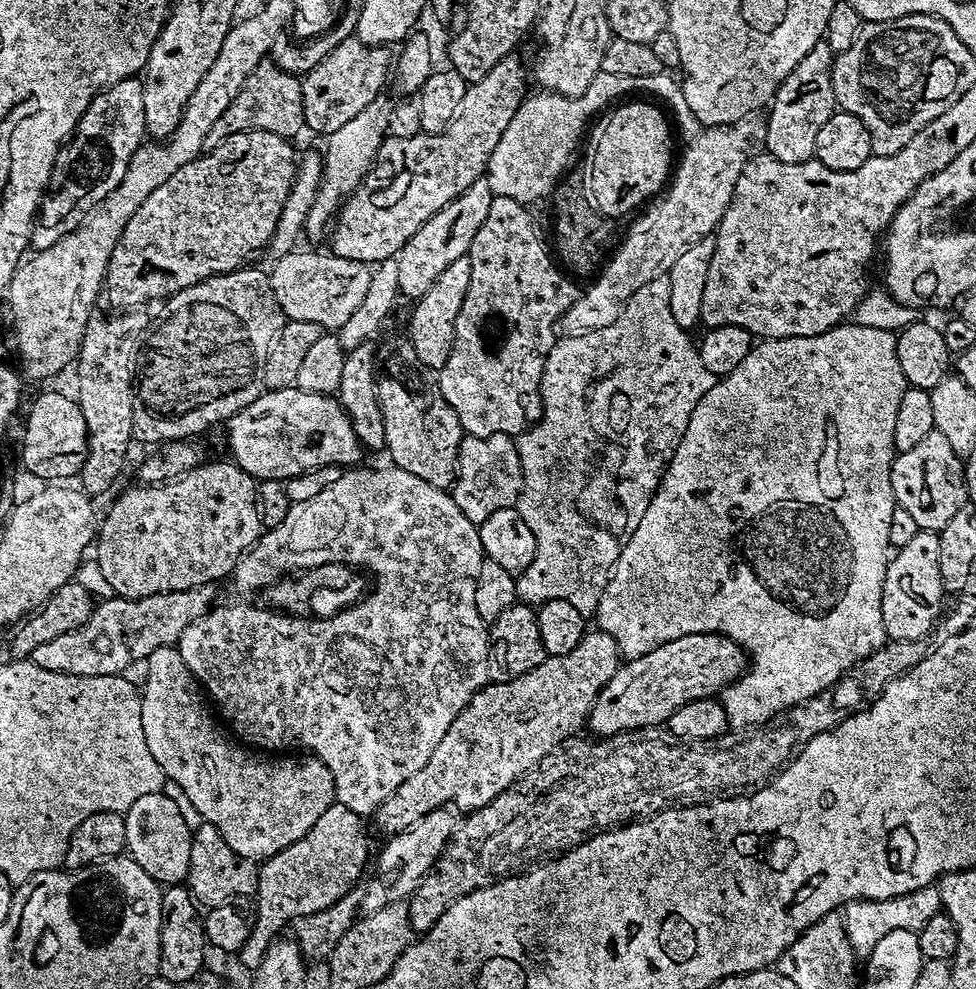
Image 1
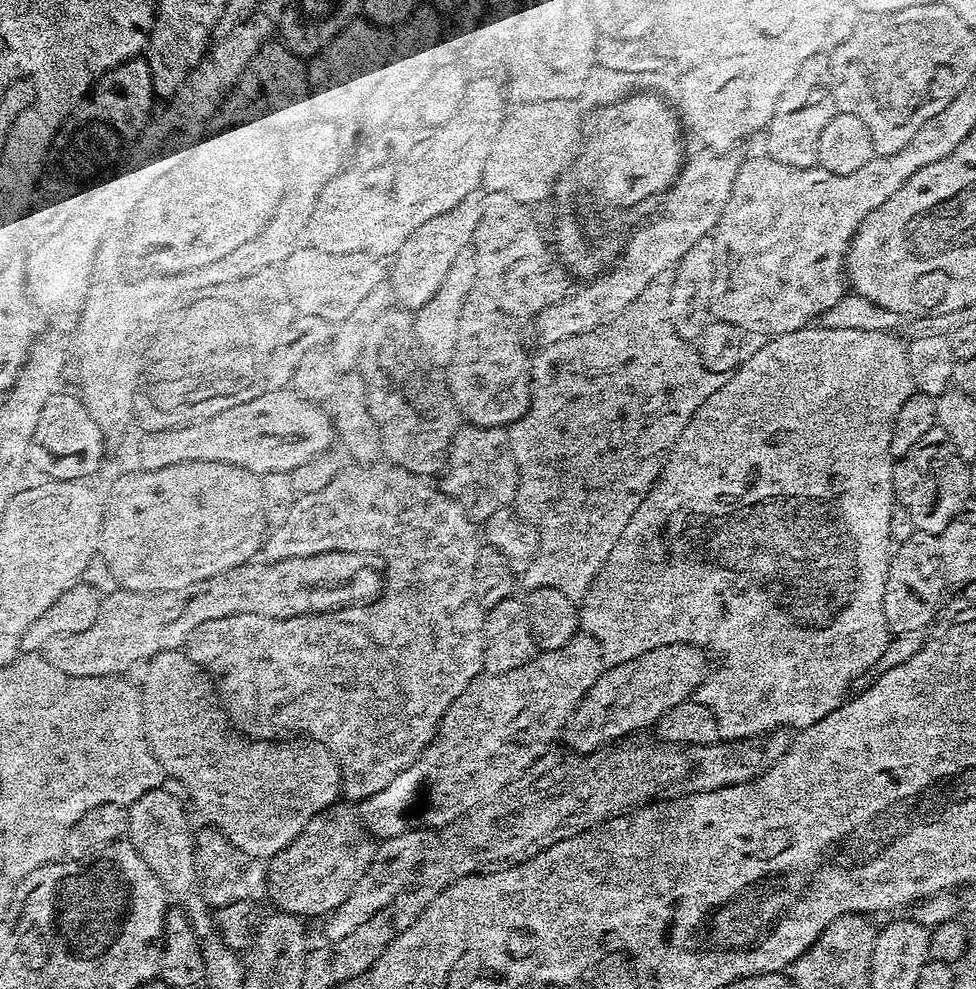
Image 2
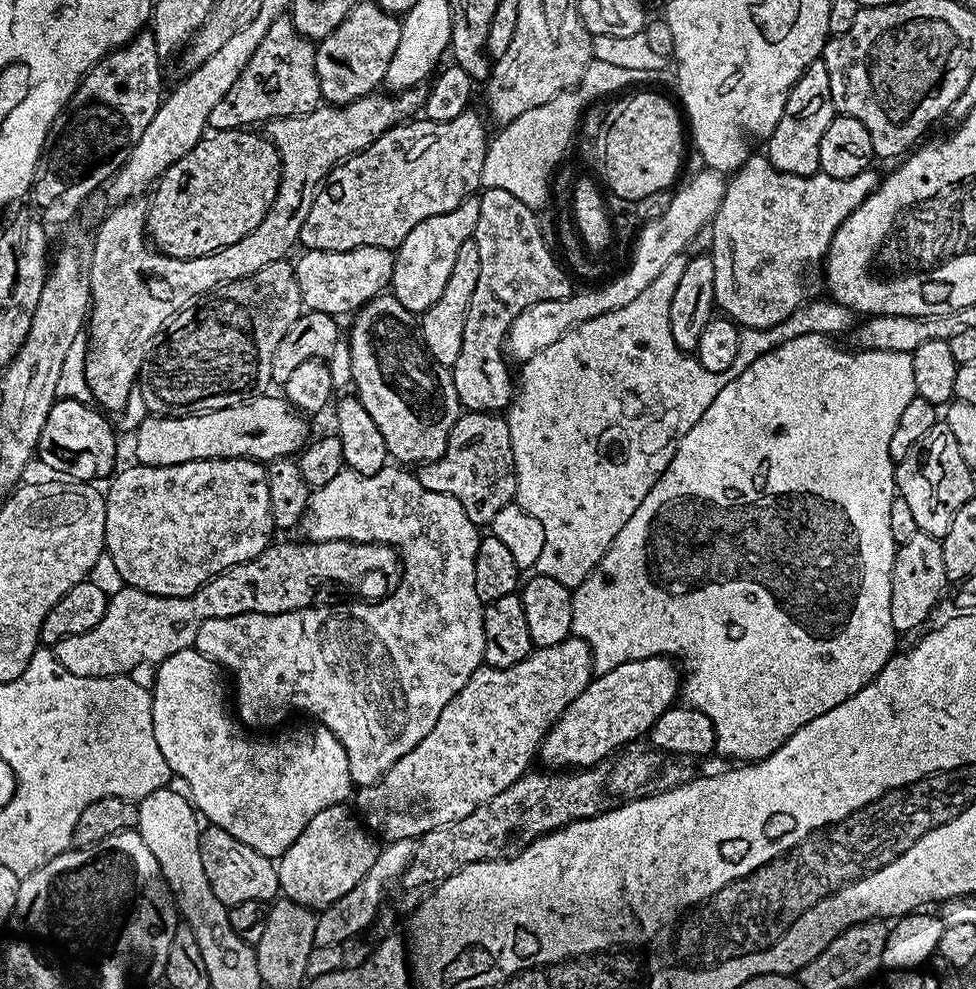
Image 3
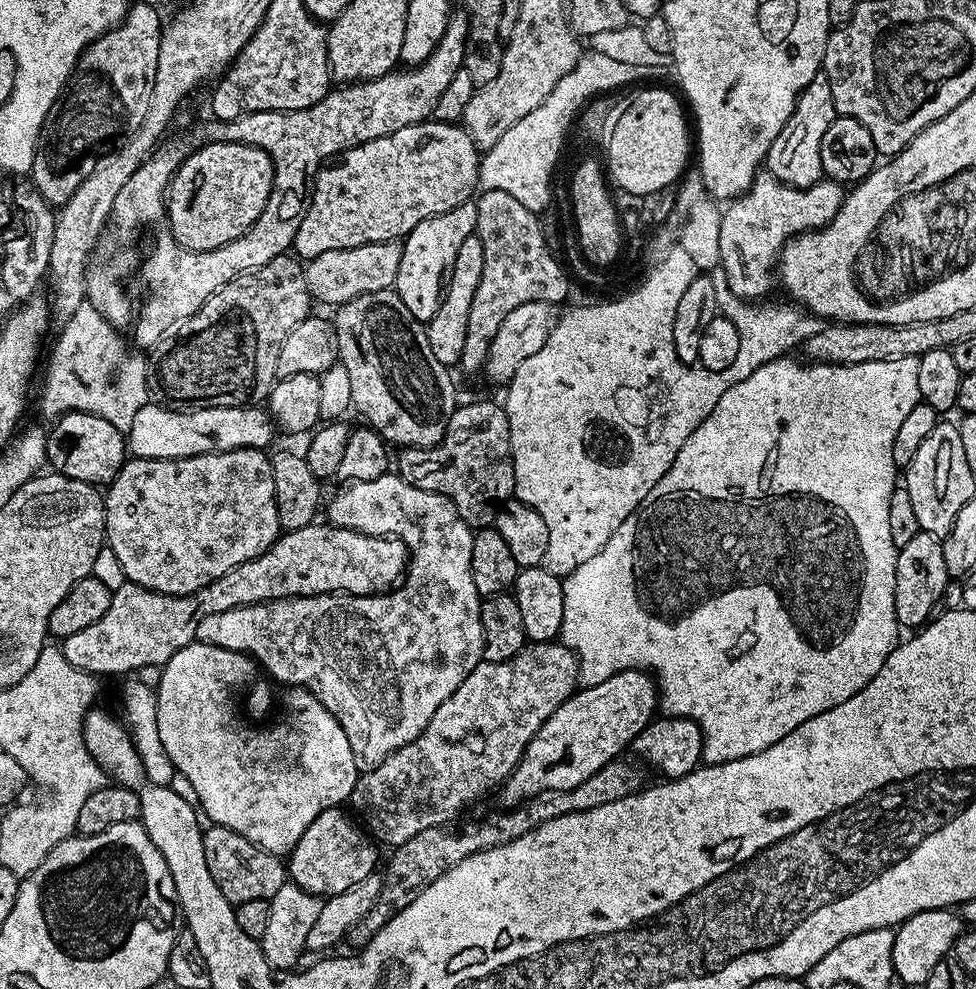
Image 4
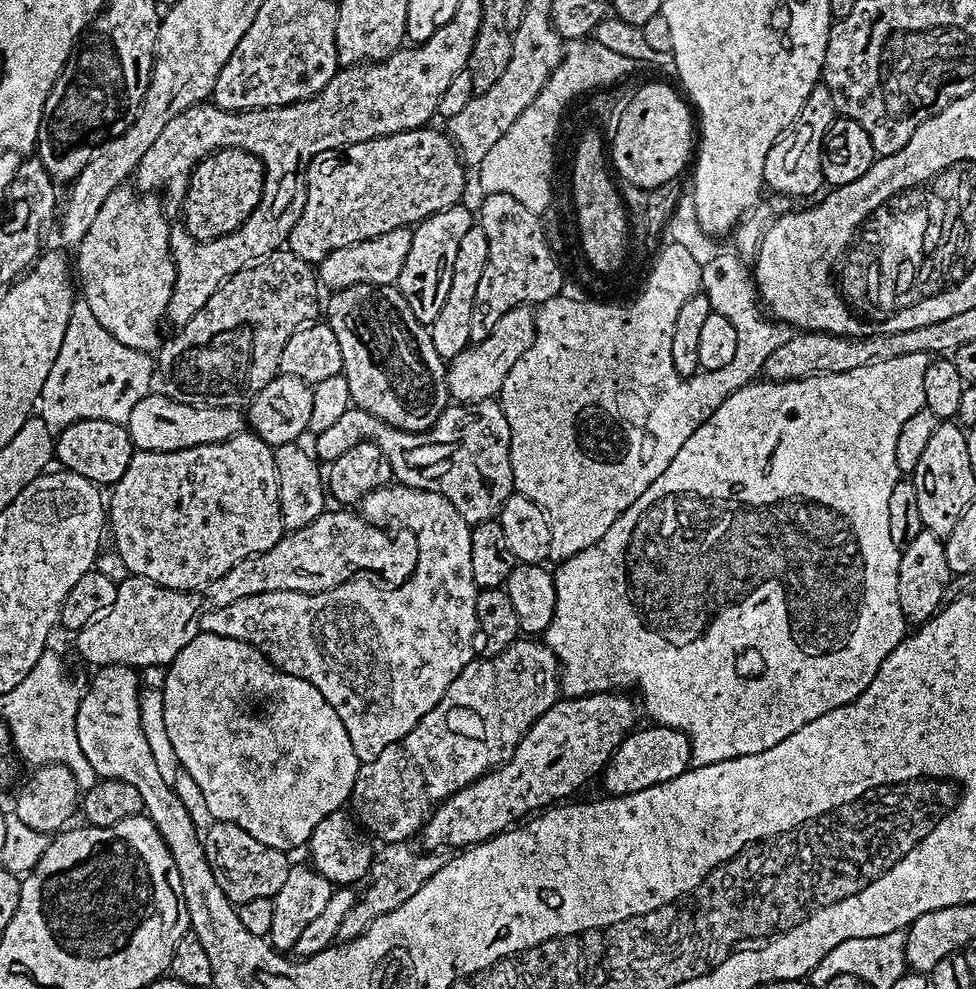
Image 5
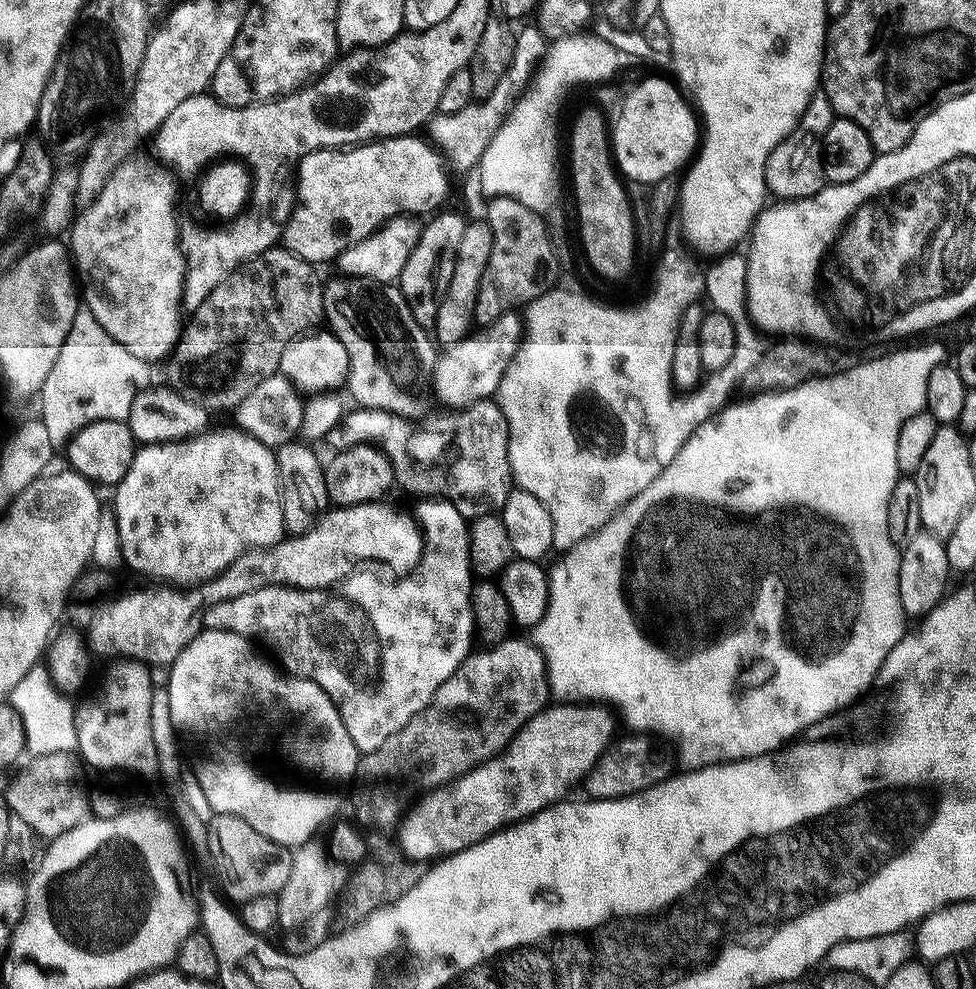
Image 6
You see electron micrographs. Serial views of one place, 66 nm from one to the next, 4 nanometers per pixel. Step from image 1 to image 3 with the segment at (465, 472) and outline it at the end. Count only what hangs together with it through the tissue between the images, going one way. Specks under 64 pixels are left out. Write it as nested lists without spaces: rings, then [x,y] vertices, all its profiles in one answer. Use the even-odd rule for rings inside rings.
[[[465,411],[456,419],[456,425],[450,430],[444,453],[437,460],[430,460],[427,464],[419,465],[414,475],[416,481],[426,490],[434,490],[458,498],[470,522],[478,526],[491,525],[494,514],[498,514],[502,506],[511,504],[516,499],[516,467],[507,419],[494,412]]]

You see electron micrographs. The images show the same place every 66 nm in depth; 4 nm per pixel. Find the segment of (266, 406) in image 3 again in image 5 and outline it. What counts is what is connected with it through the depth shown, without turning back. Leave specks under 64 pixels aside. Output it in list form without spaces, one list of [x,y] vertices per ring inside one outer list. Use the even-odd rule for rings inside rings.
[[[156,394],[134,406],[126,427],[133,445],[139,451],[173,452],[190,446],[228,440],[245,431],[246,420],[240,408],[195,408],[192,404],[183,404],[169,396]]]

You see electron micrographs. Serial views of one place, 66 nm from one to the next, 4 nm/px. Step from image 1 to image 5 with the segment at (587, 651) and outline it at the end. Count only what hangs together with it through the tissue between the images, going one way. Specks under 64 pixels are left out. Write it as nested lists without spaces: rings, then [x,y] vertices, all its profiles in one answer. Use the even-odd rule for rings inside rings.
[[[521,638],[515,640],[513,644],[509,644],[507,648],[503,648],[500,652],[488,654],[485,655],[485,657],[485,660],[473,658],[473,660],[460,671],[458,678],[454,678],[454,682],[450,682],[446,694],[442,694],[440,701],[423,716],[418,722],[418,726],[414,726],[414,730],[410,730],[410,732],[403,736],[398,742],[386,746],[386,750],[382,750],[382,754],[378,754],[373,760],[365,760],[361,763],[360,769],[358,770],[358,778],[352,787],[350,808],[354,813],[355,819],[359,821],[360,824],[361,822],[364,823],[365,829],[363,828],[363,831],[365,833],[373,832],[373,834],[380,839],[380,842],[384,844],[405,843],[405,841],[410,838],[408,836],[412,835],[415,831],[417,833],[423,827],[429,812],[431,812],[440,801],[444,800],[447,796],[452,796],[467,784],[473,784],[478,777],[484,776],[487,772],[491,772],[492,769],[499,768],[500,765],[506,763],[510,758],[510,754],[514,754],[514,750],[518,746],[518,742],[526,734],[526,730],[530,730],[530,726],[534,726],[534,722],[542,714],[546,714],[546,710],[550,710],[550,706],[556,704],[558,697],[561,695],[560,681],[558,679],[558,661],[556,655],[548,649],[547,644],[536,638]]]

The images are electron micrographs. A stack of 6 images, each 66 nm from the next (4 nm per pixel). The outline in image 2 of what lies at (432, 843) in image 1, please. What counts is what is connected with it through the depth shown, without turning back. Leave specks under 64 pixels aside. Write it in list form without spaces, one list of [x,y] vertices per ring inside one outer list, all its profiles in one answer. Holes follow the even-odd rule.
[[[417,830],[398,834],[398,838],[386,838],[376,845],[376,853],[369,869],[358,886],[351,891],[346,902],[342,902],[337,909],[323,917],[325,941],[342,941],[360,929],[370,918],[380,913],[387,913],[391,904],[403,894],[407,888],[413,887],[416,874],[420,871],[420,863],[424,861],[426,851],[425,833]]]

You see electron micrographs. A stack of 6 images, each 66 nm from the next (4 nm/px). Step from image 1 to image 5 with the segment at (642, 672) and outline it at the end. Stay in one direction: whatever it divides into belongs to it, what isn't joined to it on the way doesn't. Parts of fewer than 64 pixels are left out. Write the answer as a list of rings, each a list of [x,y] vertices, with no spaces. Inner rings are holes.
[[[619,691],[610,692],[592,692],[588,696],[574,696],[571,698],[557,699],[554,706],[550,706],[550,710],[546,710],[546,714],[542,714],[535,722],[534,726],[530,726],[530,730],[526,730],[526,734],[518,742],[518,746],[514,750],[514,754],[510,754],[508,761],[499,768],[492,769],[486,775],[478,777],[473,784],[467,784],[464,788],[455,792],[452,796],[447,796],[440,801],[435,808],[428,814],[427,820],[424,821],[422,827],[422,835],[424,834],[423,847],[428,850],[440,850],[436,848],[456,848],[452,850],[463,850],[471,848],[474,844],[481,844],[483,840],[489,840],[492,836],[498,836],[503,832],[509,831],[513,826],[519,825],[525,818],[531,817],[533,814],[539,813],[541,810],[555,805],[557,802],[567,801],[592,775],[603,773],[605,764],[614,754],[614,750],[624,741],[625,736],[633,731],[632,724],[632,704],[627,700],[627,695],[621,694]]]

